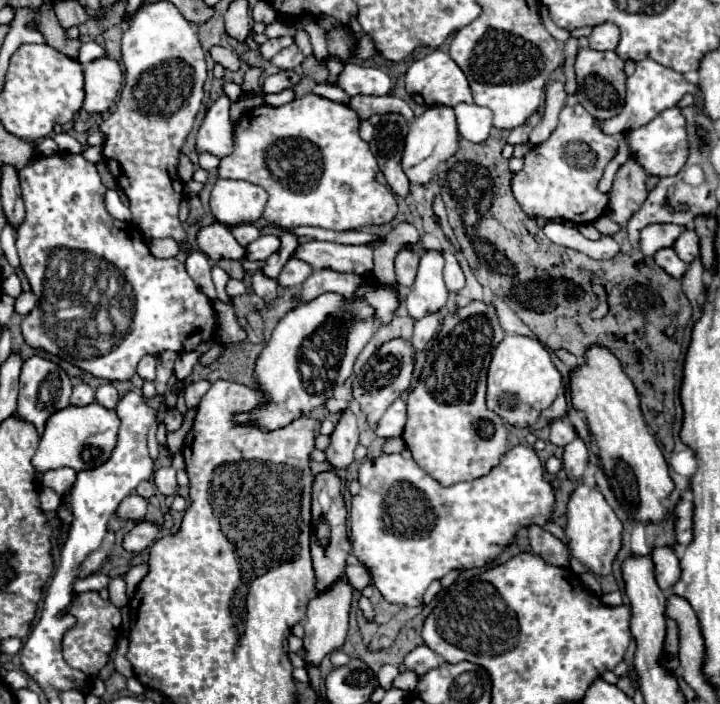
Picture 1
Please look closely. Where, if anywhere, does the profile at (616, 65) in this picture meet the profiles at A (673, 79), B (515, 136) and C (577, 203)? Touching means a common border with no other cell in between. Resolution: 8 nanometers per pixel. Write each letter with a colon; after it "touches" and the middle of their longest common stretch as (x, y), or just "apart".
A: touches (623, 104)
B: apart
C: touches (587, 110)

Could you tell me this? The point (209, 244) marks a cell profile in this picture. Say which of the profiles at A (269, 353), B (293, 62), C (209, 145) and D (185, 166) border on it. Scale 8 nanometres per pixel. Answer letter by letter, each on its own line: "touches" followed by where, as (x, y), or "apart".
A: apart
B: apart
C: apart
D: apart

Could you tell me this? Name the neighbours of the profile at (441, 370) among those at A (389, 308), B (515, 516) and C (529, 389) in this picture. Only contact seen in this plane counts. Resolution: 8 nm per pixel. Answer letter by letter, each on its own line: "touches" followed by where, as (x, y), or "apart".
A: apart
B: touches (460, 481)
C: touches (486, 384)

